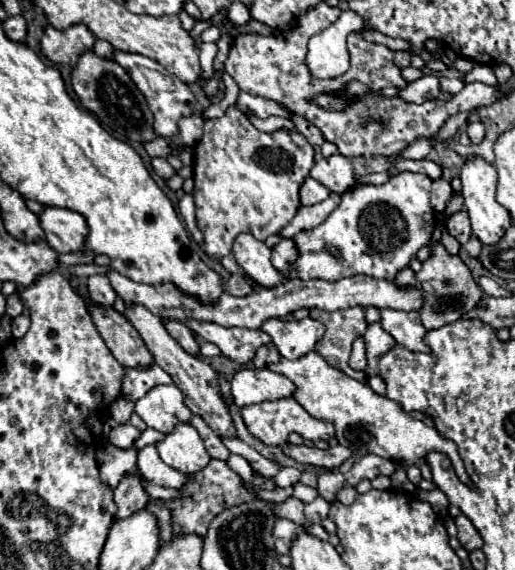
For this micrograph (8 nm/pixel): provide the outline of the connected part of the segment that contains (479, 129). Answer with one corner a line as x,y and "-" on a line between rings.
471,122
468,124
467,133
473,144
479,144
485,137
485,127
482,123

